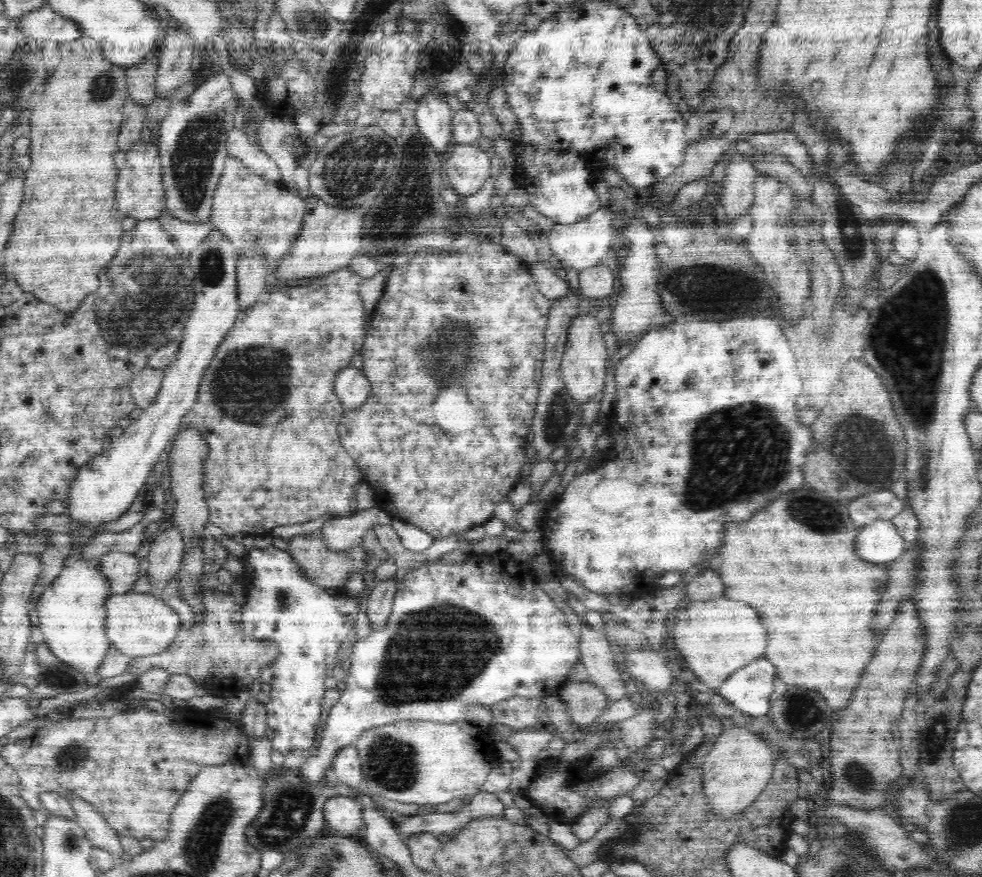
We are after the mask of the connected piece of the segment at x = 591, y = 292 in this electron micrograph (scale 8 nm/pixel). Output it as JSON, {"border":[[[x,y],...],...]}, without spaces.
{"border":[[[596,265],[579,274],[579,286],[583,294],[590,299],[605,298],[612,294],[616,284],[616,273],[604,265]]]}

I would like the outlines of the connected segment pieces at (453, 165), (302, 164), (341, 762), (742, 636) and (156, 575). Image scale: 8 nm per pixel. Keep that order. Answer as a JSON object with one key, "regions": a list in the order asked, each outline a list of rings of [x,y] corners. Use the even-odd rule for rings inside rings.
{"regions":[[[[454,144],[454,148],[443,158],[445,180],[452,184],[453,191],[463,197],[476,194],[491,177],[492,162],[490,152],[483,152],[475,144]]],[[[272,115],[267,116],[259,126],[259,140],[260,150],[278,166],[284,188],[304,199],[310,197],[309,173],[318,154],[313,138],[298,131],[288,117],[280,118]]],[[[354,744],[338,750],[338,754],[334,758],[333,768],[339,782],[347,784],[355,794],[361,794],[363,774],[361,760]]],[[[726,598],[690,603],[688,606],[690,608],[682,608],[674,613],[673,648],[688,662],[688,668],[704,686],[718,688],[732,672],[764,656],[766,630],[760,624],[758,610]]],[[[168,518],[167,523],[144,552],[148,561],[146,574],[153,586],[150,594],[161,593],[179,571],[184,545],[181,532]]]]}

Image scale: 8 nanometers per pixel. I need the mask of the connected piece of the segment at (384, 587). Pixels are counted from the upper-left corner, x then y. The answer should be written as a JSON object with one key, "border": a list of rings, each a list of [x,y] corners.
{"border":[[[390,578],[373,586],[368,598],[368,617],[371,621],[371,631],[382,630],[388,623],[399,584],[396,579]]]}

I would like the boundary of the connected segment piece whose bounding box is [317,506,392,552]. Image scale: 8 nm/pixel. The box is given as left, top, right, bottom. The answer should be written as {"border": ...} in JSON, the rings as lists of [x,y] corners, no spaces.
{"border":[[[376,506],[352,514],[328,519],[317,534],[325,547],[332,552],[342,552],[361,544],[368,529],[376,525],[390,525],[392,517]]]}

